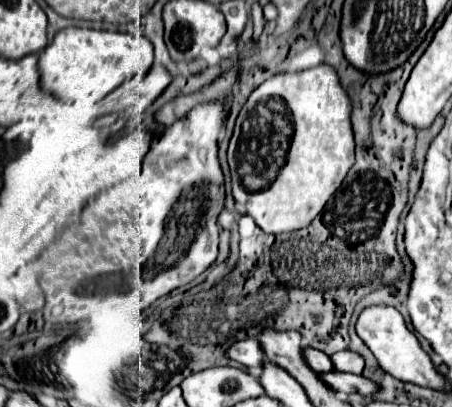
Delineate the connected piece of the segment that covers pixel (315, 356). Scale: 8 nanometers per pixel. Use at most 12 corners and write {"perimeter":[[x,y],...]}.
{"perimeter":[[305,347],[305,359],[317,373],[335,371],[331,357]]}

